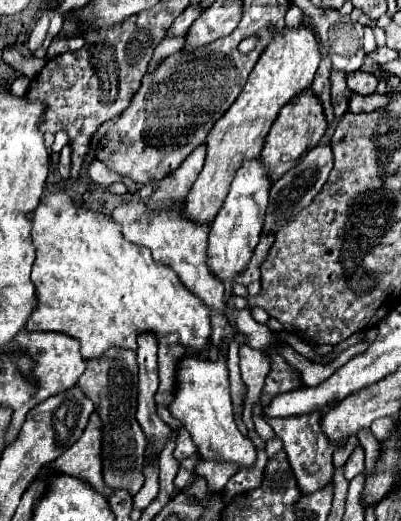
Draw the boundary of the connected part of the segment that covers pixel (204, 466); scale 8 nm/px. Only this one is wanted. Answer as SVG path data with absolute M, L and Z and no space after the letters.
M201 460L197 464L197 474L207 480L211 494L223 491L227 480L237 474L239 466L233 462L217 462L217 460Z

